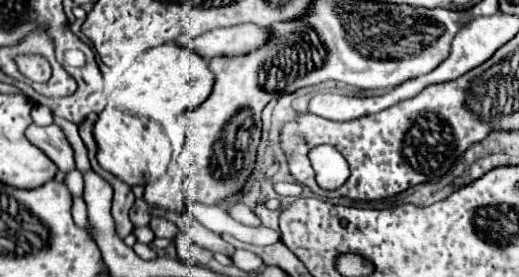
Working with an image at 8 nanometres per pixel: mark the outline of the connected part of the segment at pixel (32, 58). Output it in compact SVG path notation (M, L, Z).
M18 55L16 67L24 77L36 83L46 82L52 75L50 64L42 55Z

